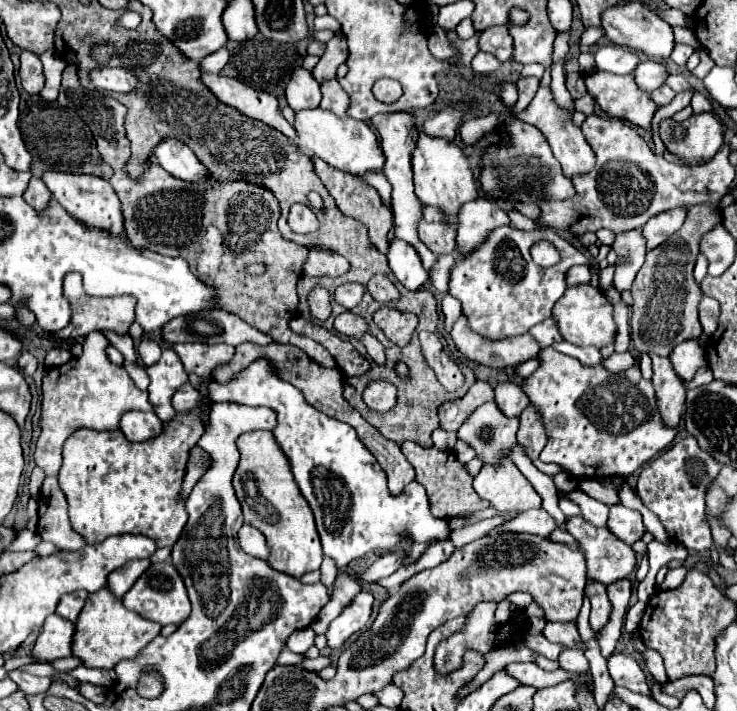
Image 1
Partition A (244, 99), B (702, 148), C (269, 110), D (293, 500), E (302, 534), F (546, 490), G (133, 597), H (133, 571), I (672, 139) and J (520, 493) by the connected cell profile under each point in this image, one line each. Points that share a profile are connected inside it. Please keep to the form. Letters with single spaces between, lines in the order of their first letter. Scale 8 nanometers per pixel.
A C
B I
D E
F
G
H
J

